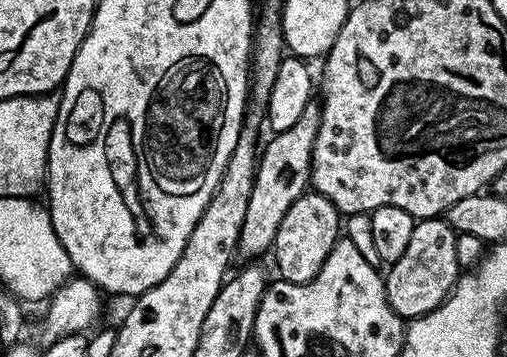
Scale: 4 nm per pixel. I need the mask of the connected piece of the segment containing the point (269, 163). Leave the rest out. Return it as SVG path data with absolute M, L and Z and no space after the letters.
M311 102L302 116L295 121L295 126L270 135L270 140L264 141L255 186L251 190L251 202L247 202L247 215L243 217L243 230L237 243L240 255L261 258L270 251L275 242L275 234L279 234L279 222L291 210L291 202L307 191L311 184L313 171L313 151L315 150L315 134L319 134L321 121L320 103Z

